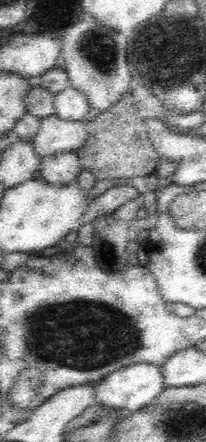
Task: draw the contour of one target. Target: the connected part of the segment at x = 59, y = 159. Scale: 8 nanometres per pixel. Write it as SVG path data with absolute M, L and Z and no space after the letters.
M67 151L45 157L39 172L41 179L51 185L66 185L75 183L82 170L76 151Z

